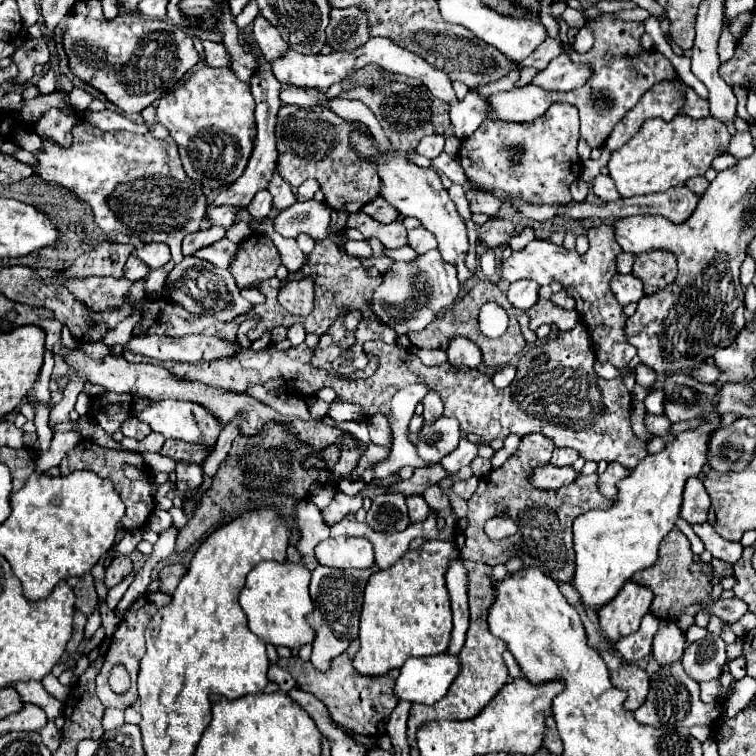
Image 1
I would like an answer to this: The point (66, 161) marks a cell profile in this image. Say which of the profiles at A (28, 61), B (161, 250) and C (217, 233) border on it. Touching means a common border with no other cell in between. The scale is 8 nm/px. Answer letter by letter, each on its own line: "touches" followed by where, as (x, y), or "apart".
A: apart
B: touches (169, 252)
C: touches (184, 238)

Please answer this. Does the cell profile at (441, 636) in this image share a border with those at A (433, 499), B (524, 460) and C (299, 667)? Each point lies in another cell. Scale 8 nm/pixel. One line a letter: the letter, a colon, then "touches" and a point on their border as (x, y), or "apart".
A: apart
B: touches (456, 547)
C: touches (365, 673)

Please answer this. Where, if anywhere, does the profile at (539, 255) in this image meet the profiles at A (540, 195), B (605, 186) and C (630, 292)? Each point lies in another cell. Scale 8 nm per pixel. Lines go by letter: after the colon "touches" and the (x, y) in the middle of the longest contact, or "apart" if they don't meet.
A: apart
B: apart
C: touches (612, 291)

